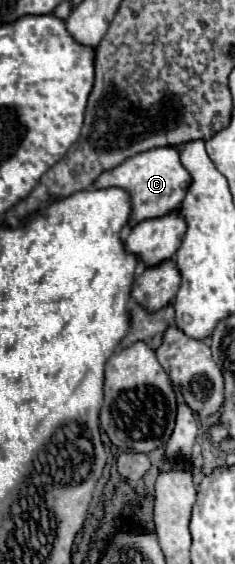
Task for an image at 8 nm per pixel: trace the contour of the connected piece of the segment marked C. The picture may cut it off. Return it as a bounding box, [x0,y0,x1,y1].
[94,146,190,228]

